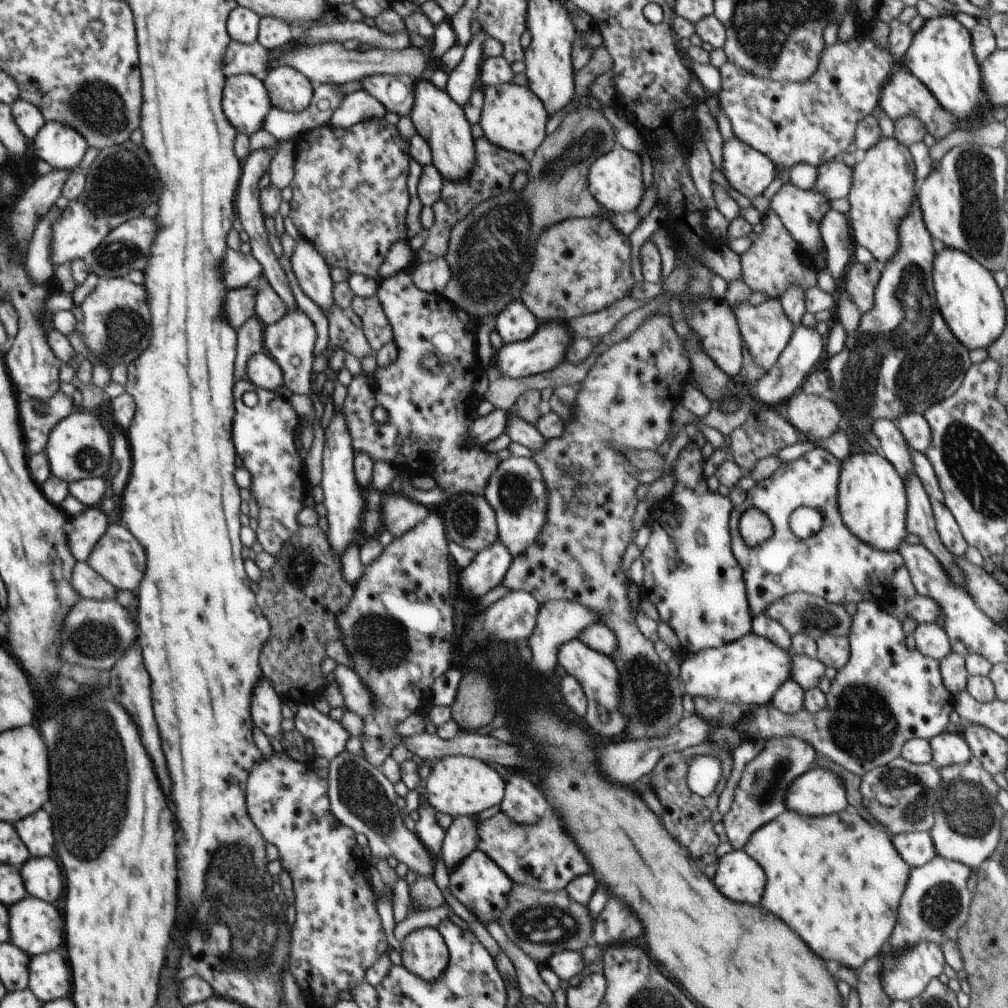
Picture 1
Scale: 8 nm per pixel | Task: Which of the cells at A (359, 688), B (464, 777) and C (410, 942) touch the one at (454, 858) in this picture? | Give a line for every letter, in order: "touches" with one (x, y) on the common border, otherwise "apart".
A: apart
B: touches (463, 815)
C: apart

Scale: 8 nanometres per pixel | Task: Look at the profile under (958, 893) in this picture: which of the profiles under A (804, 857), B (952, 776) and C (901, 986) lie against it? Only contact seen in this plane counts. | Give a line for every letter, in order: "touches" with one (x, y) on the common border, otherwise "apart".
A: touches (898, 907)
B: touches (955, 860)
C: touches (915, 945)

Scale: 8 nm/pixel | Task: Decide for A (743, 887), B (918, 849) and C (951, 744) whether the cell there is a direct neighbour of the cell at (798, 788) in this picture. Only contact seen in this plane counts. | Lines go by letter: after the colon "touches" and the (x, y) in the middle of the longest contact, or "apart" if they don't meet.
A: apart
B: apart
C: apart

